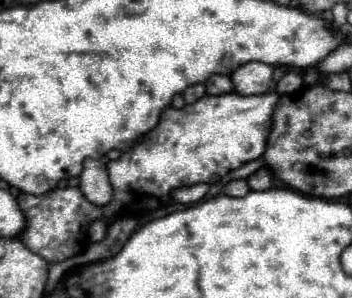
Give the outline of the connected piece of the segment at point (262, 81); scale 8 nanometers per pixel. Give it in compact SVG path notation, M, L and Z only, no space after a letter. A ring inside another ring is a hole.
M246 63L240 65L232 75L234 91L240 95L260 95L268 93L272 85L272 67L266 63Z

